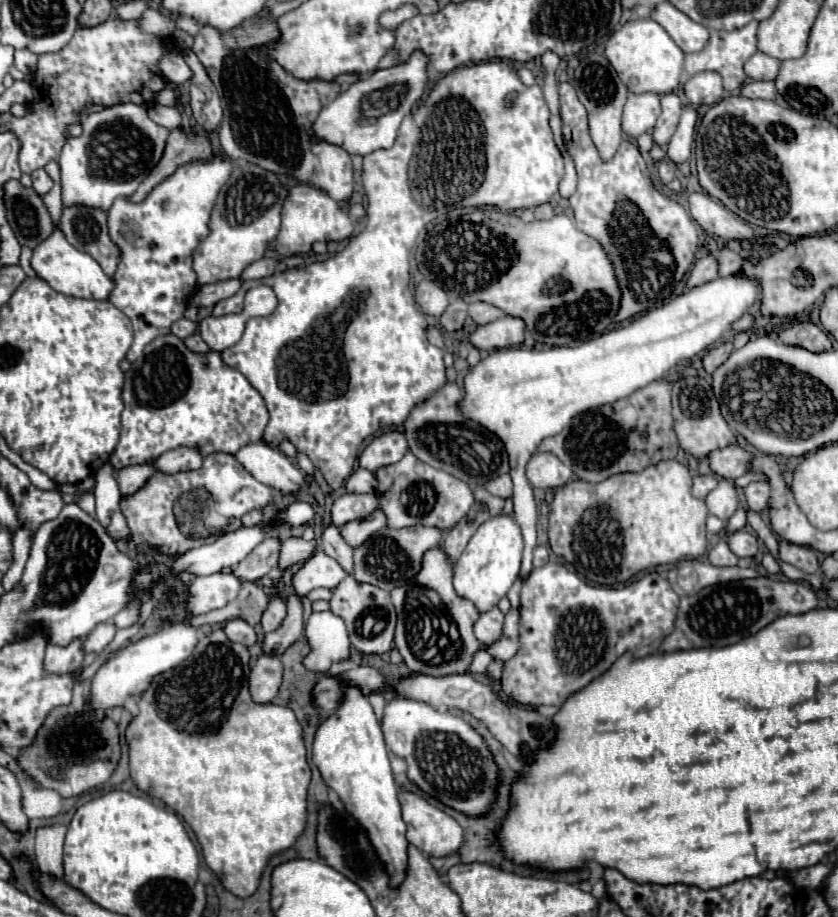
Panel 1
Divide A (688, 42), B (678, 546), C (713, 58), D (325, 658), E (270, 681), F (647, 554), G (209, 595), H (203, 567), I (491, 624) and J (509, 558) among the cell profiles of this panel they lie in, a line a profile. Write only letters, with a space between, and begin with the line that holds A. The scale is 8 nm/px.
A
B F
C
D
E
G
H
I
J

